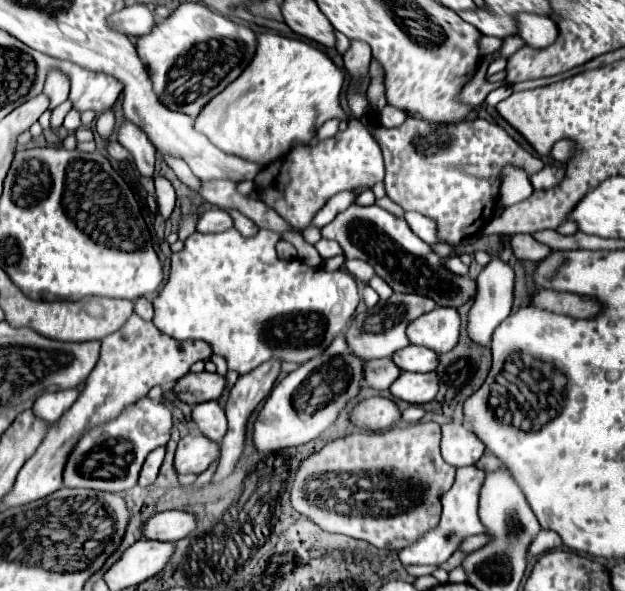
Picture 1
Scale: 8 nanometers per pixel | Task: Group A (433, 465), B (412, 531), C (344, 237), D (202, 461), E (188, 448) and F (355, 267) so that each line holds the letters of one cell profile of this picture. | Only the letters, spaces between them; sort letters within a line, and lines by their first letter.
A B
C
D E
F

